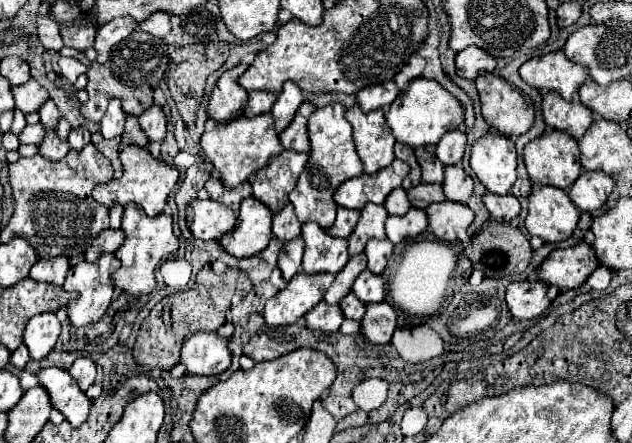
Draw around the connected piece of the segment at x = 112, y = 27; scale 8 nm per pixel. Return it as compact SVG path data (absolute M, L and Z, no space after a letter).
M126 16L115 18L99 27L97 29L97 38L94 41L94 49L97 50L97 62L105 64L105 60L109 58L111 46L115 46L123 38L127 38L137 26L139 24L135 24L135 20L131 20L131 17Z

